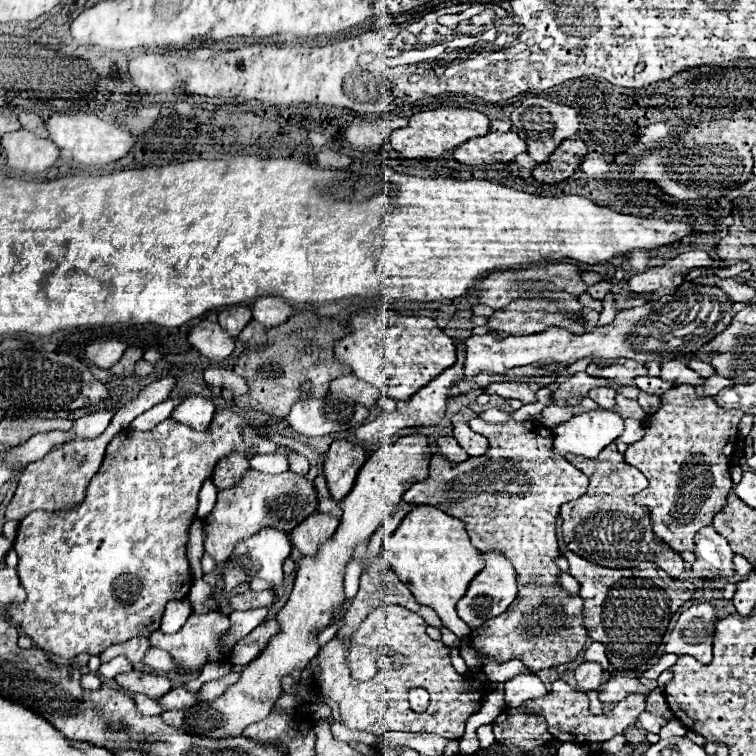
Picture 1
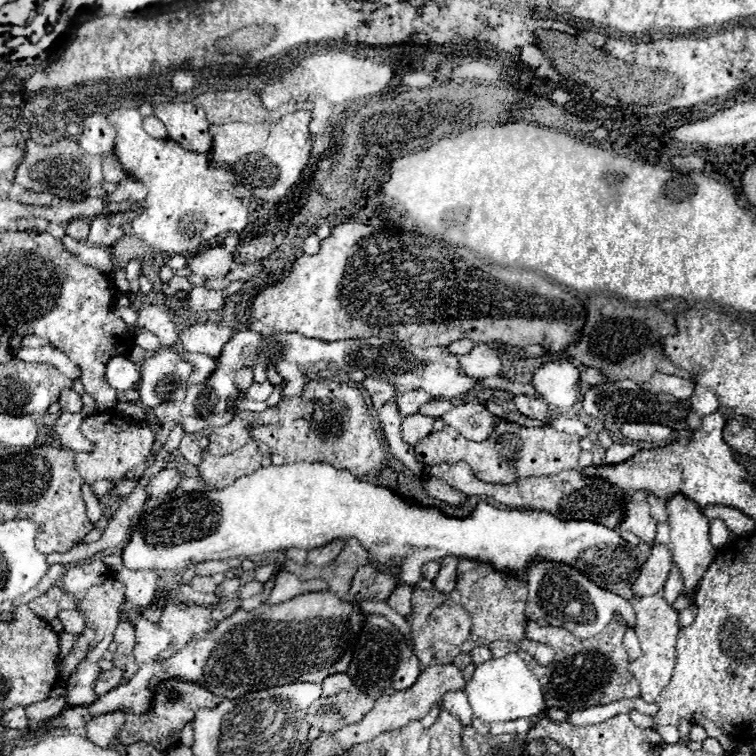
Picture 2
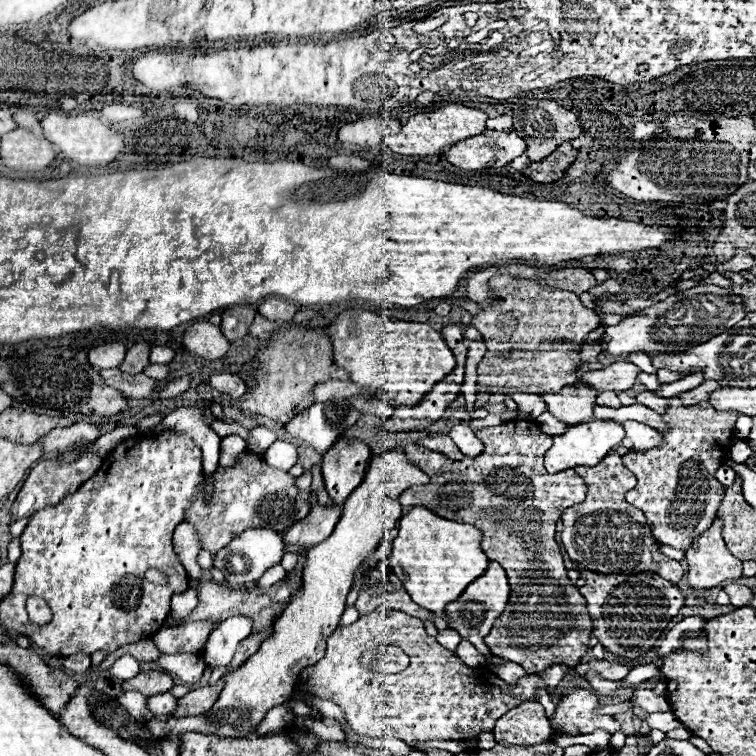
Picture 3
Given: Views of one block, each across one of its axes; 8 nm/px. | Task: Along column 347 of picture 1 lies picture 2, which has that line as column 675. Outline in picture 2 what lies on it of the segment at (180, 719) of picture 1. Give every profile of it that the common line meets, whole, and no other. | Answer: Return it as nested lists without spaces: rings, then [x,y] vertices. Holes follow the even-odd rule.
[[[678,494],[666,502],[666,512],[668,512],[668,522],[670,522],[672,562],[678,566],[682,582],[684,582],[680,596],[690,596],[690,594],[698,592],[702,574],[706,572],[706,568],[710,566],[710,562],[714,560],[714,554],[716,554],[716,548],[710,544],[710,538],[708,538],[708,518],[700,512],[700,508],[692,500],[684,498],[682,494]]]

